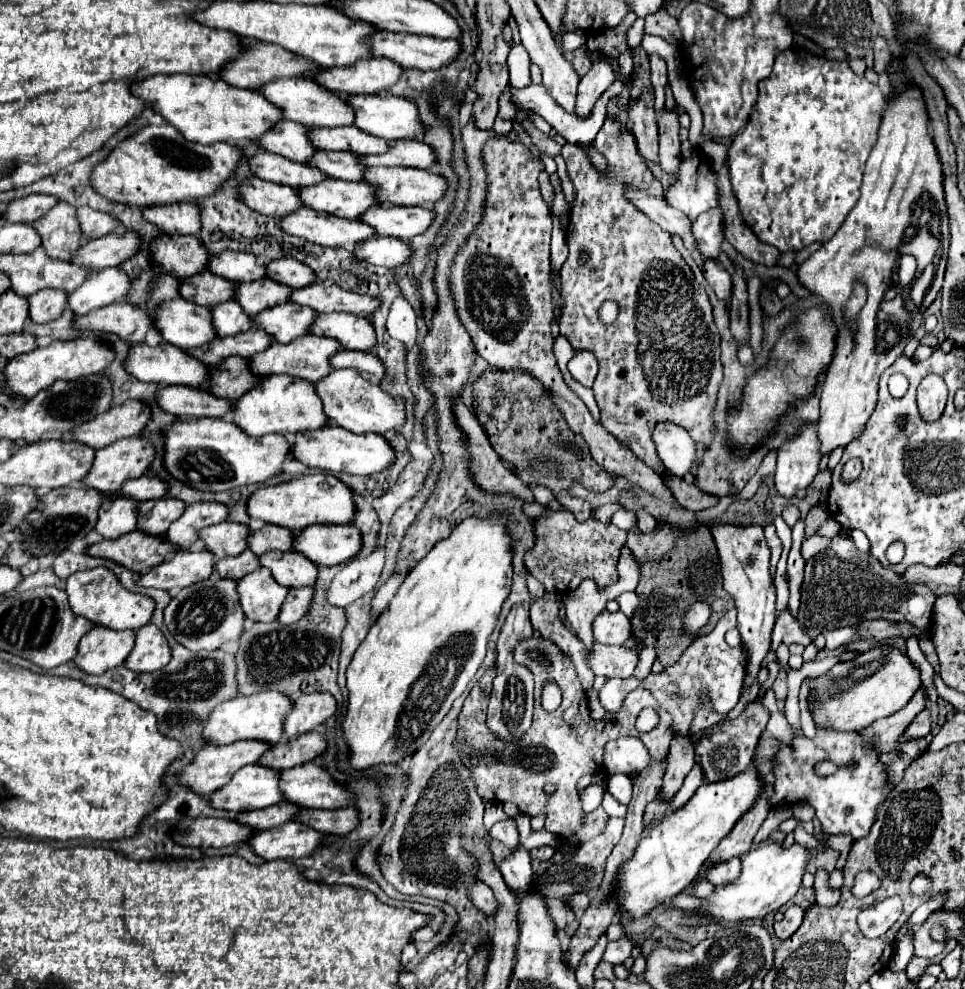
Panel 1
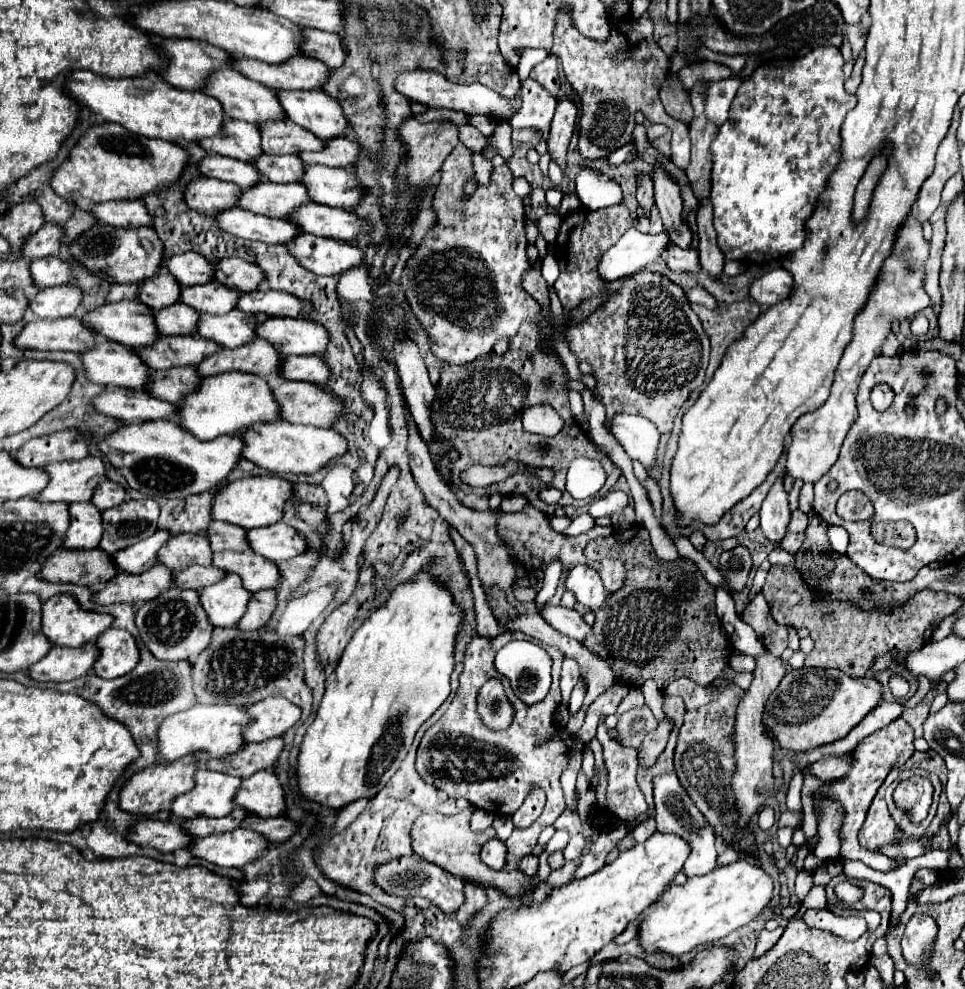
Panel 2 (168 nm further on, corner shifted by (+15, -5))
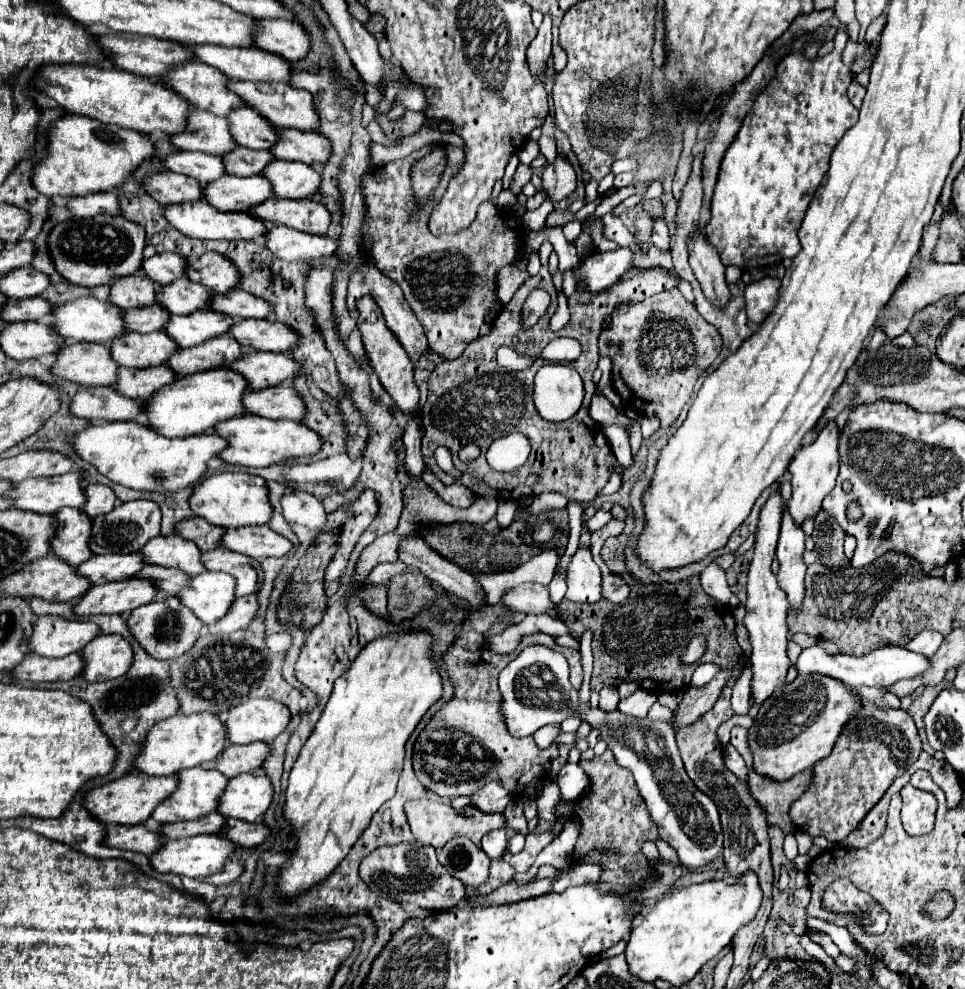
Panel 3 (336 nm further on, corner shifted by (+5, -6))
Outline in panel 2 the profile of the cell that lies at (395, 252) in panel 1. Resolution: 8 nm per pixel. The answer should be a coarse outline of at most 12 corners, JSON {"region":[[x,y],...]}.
{"region":[[305,233],[287,249],[315,275],[339,275],[361,265],[351,243]]}

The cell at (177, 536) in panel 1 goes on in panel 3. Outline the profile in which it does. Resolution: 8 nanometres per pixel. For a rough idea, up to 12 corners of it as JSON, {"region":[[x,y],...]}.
{"region":[[141,552],[95,554],[77,566],[93,584],[127,580],[147,566]]}

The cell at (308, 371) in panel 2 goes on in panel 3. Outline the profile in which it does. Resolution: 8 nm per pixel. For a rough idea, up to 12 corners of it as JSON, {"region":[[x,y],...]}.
{"region":[[251,352],[229,368],[265,390],[291,384],[303,366],[291,356]]}

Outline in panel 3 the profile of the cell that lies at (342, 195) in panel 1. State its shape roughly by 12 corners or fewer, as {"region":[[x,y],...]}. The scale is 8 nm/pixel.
{"region":[[223,176],[207,184],[221,212],[249,212],[275,198],[265,176]]}

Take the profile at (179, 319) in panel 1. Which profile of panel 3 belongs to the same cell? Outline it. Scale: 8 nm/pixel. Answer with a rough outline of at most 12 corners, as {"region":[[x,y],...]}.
{"region":[[93,296],[55,306],[69,342],[113,342],[125,310]]}

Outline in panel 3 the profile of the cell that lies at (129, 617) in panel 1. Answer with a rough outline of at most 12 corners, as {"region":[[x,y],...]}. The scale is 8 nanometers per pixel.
{"region":[[39,616],[31,652],[61,658],[81,652],[97,624]]}

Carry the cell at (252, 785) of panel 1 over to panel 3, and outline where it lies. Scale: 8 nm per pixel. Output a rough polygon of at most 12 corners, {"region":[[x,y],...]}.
{"region":[[219,770],[179,772],[179,788],[153,818],[199,820],[219,810],[229,778]]}

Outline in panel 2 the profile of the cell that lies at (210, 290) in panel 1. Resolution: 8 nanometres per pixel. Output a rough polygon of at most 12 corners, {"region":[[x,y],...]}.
{"region":[[163,269],[145,279],[139,301],[151,309],[179,301],[179,283]]}

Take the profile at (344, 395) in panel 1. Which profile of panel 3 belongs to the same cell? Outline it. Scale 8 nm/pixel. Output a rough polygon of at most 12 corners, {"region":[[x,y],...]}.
{"region":[[289,384],[251,392],[251,414],[301,422],[303,396]]}

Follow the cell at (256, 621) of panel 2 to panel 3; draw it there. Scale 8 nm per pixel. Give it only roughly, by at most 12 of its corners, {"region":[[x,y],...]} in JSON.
{"region":[[257,596],[235,600],[211,632],[231,634],[249,628],[259,610]]}

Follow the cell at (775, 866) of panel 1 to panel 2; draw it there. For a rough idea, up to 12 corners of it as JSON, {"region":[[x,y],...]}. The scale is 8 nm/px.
{"region":[[739,859],[639,919],[645,953],[679,957],[753,921],[771,877]]}

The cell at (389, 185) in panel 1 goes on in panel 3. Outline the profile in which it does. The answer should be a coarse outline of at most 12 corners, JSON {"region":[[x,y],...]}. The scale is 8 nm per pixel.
{"region":[[277,160],[263,176],[279,198],[321,194],[321,172]]}

